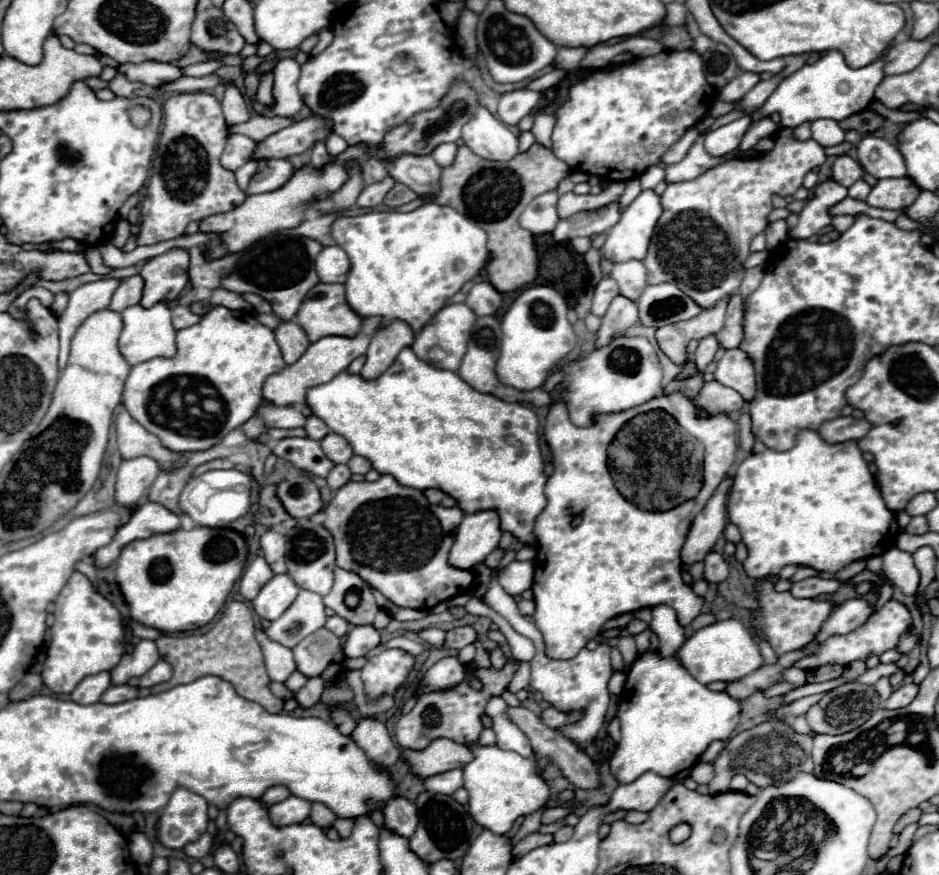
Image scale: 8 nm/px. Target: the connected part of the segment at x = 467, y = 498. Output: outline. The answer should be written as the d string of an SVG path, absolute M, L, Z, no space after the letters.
M411 348L401 350L397 360L377 380L363 380L347 372L307 392L307 404L325 424L363 424L363 432L347 430L353 452L367 458L379 474L391 474L401 486L427 490L437 488L457 500L465 514L497 510L501 530L513 534L523 546L535 546L535 520L545 510L543 488L549 480L539 448L539 420L523 404L509 404L473 390L455 372L435 368L419 360Z

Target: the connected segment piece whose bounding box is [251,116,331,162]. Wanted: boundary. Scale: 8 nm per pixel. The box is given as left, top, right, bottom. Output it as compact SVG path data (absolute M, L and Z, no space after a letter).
M309 116L261 140L251 158L257 162L273 158L289 158L293 154L309 150L315 142L323 142L329 134L331 134L331 122L327 122L325 118Z

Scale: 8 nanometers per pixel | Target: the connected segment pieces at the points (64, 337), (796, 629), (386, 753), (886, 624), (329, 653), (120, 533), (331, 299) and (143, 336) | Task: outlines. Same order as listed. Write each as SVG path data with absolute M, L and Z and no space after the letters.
M103 278L103 280L91 282L91 284L83 284L75 292L71 292L69 304L67 304L65 312L59 316L59 338L61 338L59 370L63 370L67 364L71 338L77 332L77 328L81 326L81 322L85 322L85 318L89 318L97 310L105 310L109 306L111 294L115 292L117 286L119 286L119 280Z
M763 580L757 586L759 594L759 604L761 604L761 614L765 620L765 636L775 650L775 654L785 654L789 650L797 650L811 642L823 620L831 614L833 606L829 602L819 602L819 600L799 600L793 598L789 592L775 592L771 580Z
M359 718L355 730L351 732L351 738L357 742L357 746L361 746L361 750L371 758L371 762L375 762L381 768L395 764L399 758L399 750L389 738L387 728L375 718Z
M891 599L887 602L877 614L873 614L863 626L859 626L855 632L847 634L847 636L833 636L829 638L817 656L809 656L809 658L803 658L801 662L797 662L795 666L797 668L803 668L803 670L813 670L817 666L823 666L823 664L841 664L841 666L847 666L849 662L861 658L865 660L869 654L875 654L875 656L881 656L883 652L891 650L897 646L899 642L899 636L911 626L911 614L909 610L902 603Z
M321 628L313 634L309 634L309 638L305 638L301 642L301 646L297 646L293 650L293 656L295 656L295 664L297 664L297 670L305 676L305 678L315 678L315 676L321 676L323 670L333 664L335 660L335 654L341 650L341 640Z
M143 500L141 504L133 506L131 518L127 520L127 524L117 528L113 540L93 554L93 562L97 568L109 568L109 564L115 562L115 558L121 554L121 550L129 542L139 538L149 538L159 532L173 532L179 526L181 524L177 514L173 514L171 510L165 510L165 506L161 504Z
M317 284L301 304L295 322L307 332L311 342L325 336L353 338L361 330L361 318L345 302L343 284Z
M159 302L147 310L143 310L139 304L125 308L121 312L123 316L123 332L119 336L119 350L123 358L129 362L129 366L137 366L151 358L173 358L175 348L175 328L171 326L171 312L165 306L165 302Z

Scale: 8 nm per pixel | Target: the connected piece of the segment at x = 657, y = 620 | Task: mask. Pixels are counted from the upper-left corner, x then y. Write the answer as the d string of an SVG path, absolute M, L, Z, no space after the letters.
M655 606L653 608L653 620L651 620L651 630L659 638L659 656L669 658L673 656L681 644L685 642L683 626L679 626L675 610L669 606Z

